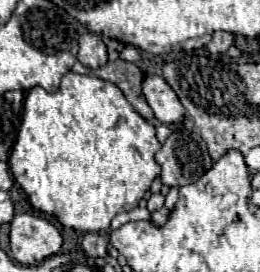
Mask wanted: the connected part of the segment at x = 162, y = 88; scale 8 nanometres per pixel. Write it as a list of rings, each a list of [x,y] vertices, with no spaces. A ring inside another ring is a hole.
[[[144,73],[146,79],[142,79],[142,93],[146,97],[146,103],[152,107],[154,117],[160,123],[180,123],[184,117],[184,107],[178,101],[172,87],[158,75]]]

